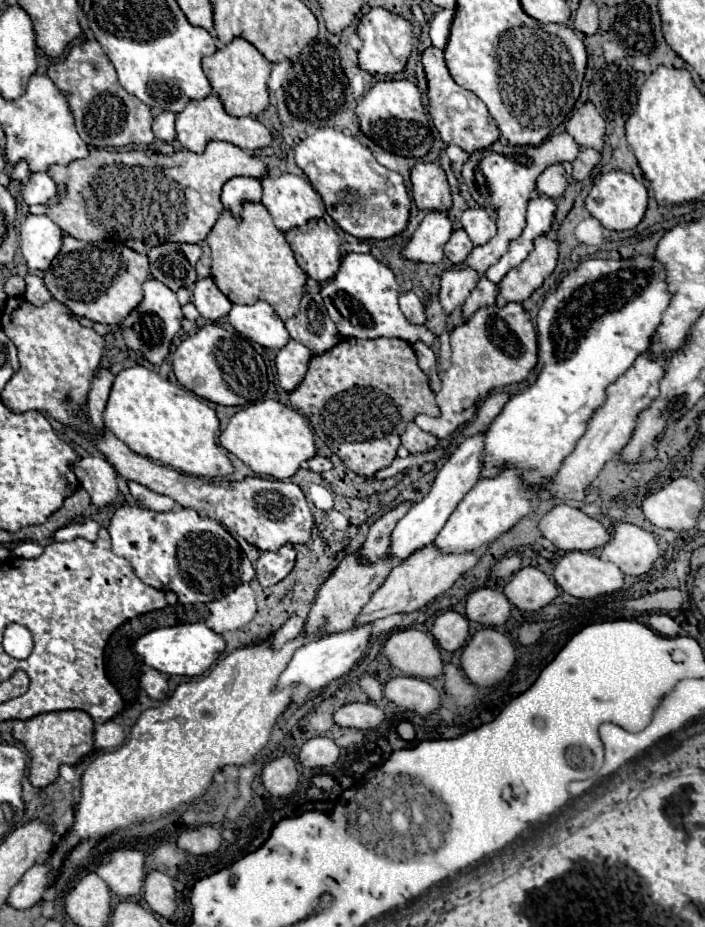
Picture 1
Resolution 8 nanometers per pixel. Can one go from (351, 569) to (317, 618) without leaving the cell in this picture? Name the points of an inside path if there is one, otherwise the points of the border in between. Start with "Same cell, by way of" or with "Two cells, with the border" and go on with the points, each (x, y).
Same cell, by way of (346, 574)

